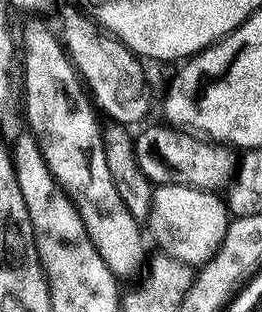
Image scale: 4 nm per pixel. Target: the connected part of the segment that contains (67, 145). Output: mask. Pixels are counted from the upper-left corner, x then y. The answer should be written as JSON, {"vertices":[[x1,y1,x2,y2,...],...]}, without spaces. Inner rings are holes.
{"vertices":[[29,20,22,26,21,32,19,28,19,40,20,43,21,40,25,43,23,114,25,112,29,118,30,131,37,138,37,145,41,148,41,153,51,174,80,210,85,229,99,250,103,262,107,262,107,266,113,271,114,276,124,278,135,271,140,262,142,265,143,257,146,255,145,240,141,237,142,225,127,210,127,206,111,178,111,170,107,170,103,124,101,126,102,117,95,107,93,97,87,91,85,81,82,80,76,66,69,59,60,35,54,29,52,32,41,20]]}

